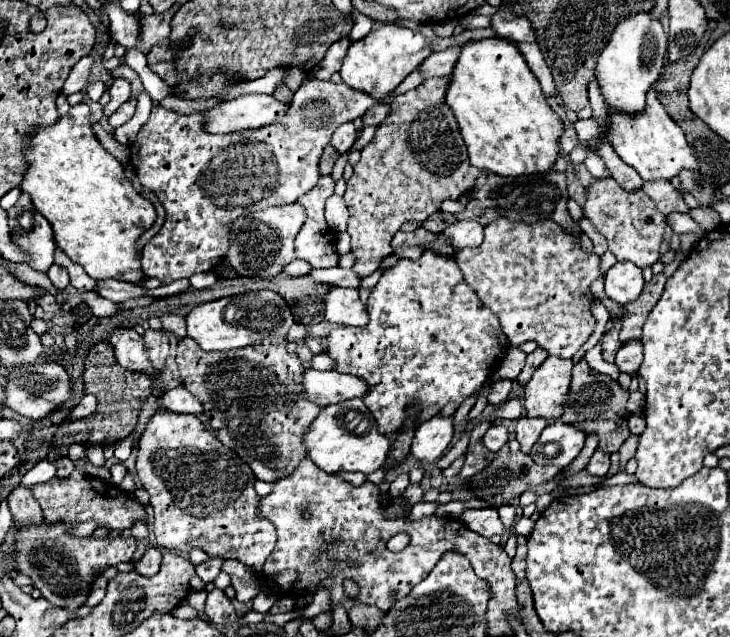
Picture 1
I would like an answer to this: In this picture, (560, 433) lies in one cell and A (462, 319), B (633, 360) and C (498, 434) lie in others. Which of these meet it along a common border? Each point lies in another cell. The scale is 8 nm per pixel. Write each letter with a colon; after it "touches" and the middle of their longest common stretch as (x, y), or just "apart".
A: apart
B: apart
C: apart

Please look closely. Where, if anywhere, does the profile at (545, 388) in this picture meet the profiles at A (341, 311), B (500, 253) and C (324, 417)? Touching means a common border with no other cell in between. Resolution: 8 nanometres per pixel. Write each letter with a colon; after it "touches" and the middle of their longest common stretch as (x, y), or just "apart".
A: apart
B: touches (559, 357)
C: apart

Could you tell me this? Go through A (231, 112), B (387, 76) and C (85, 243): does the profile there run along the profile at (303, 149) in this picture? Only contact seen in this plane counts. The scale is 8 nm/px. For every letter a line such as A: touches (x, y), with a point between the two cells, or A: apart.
A: touches (243, 129)
B: touches (359, 89)
C: touches (140, 266)

